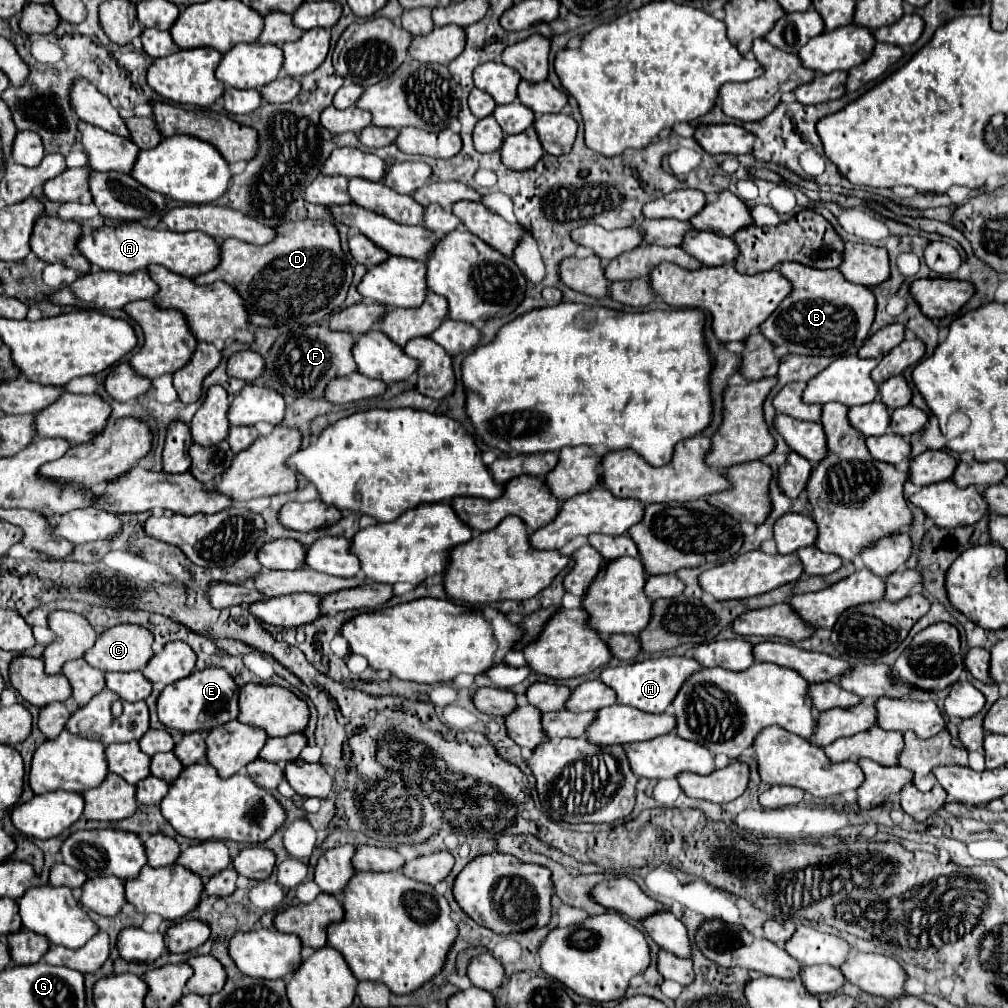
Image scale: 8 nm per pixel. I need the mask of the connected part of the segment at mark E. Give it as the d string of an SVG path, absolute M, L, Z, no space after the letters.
M222 668L192 672L190 676L166 686L158 696L158 716L168 728L182 732L208 732L212 726L224 724L238 716L238 686Z

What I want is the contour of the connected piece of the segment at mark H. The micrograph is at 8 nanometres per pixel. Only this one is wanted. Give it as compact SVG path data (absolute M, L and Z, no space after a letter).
M660 656L660 658L646 658L642 662L634 662L628 666L618 668L604 668L600 680L614 688L618 696L618 704L630 704L642 712L666 712L668 706L674 700L674 694L678 694L678 688L682 688L684 680L688 680L694 672L700 672L702 666L694 658L684 656Z

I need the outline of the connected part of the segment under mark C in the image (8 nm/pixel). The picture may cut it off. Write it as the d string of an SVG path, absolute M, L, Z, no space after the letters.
M118 624L118 626L112 626L108 630L104 630L96 644L84 652L84 660L90 662L94 668L102 670L102 672L134 672L134 670L142 670L148 660L152 658L152 642L154 642L154 636L142 628L142 626L136 626L136 624Z

